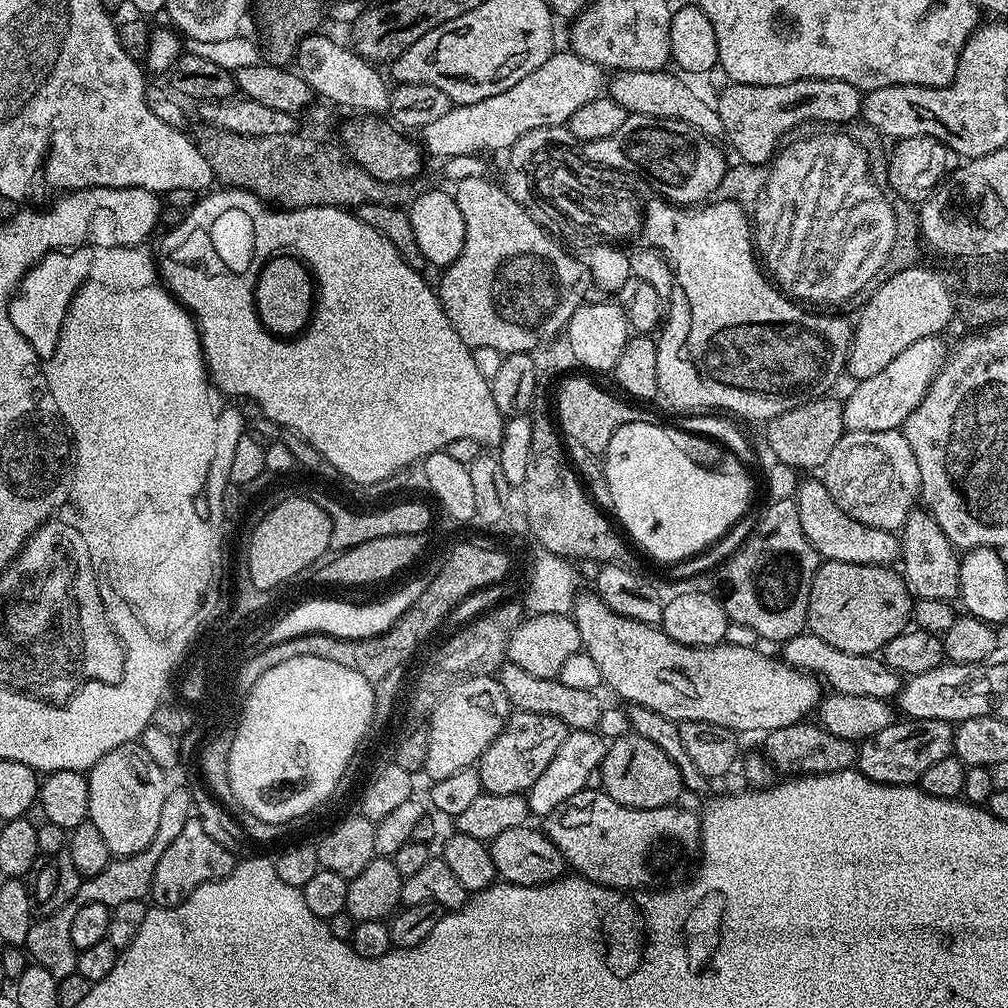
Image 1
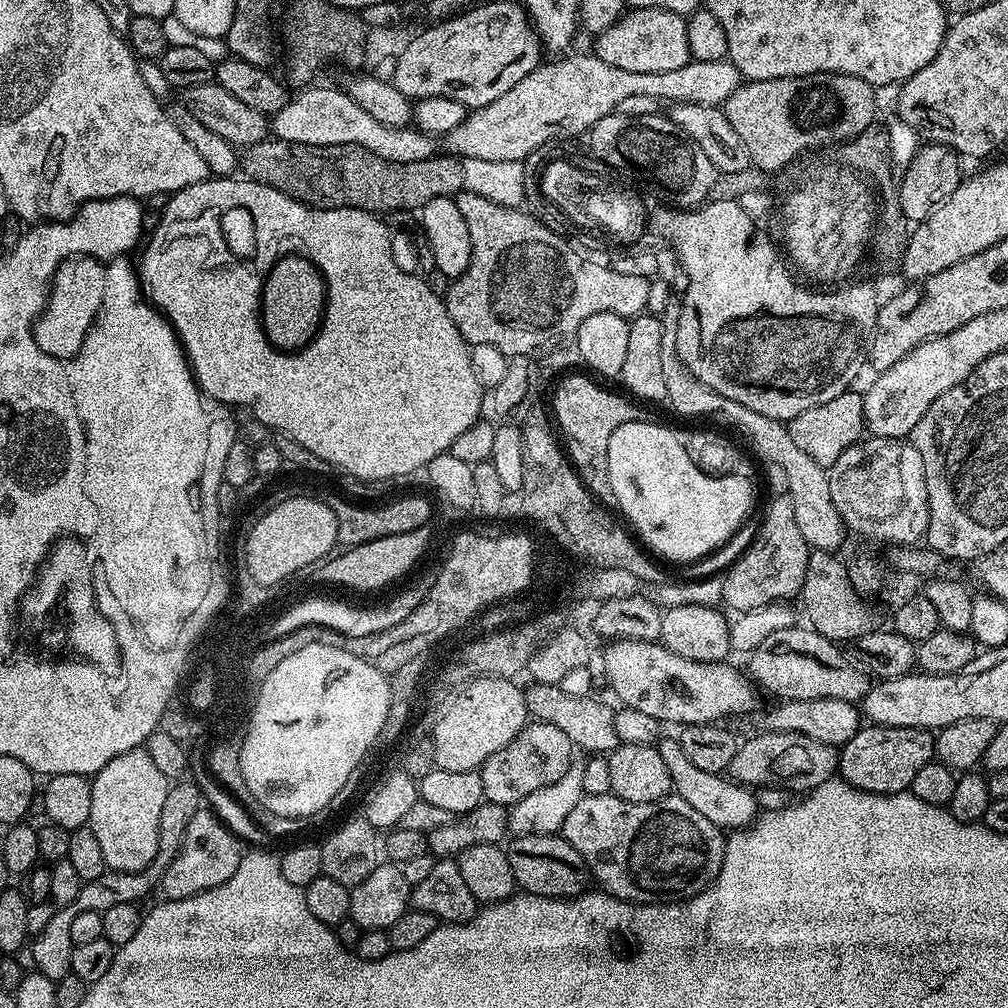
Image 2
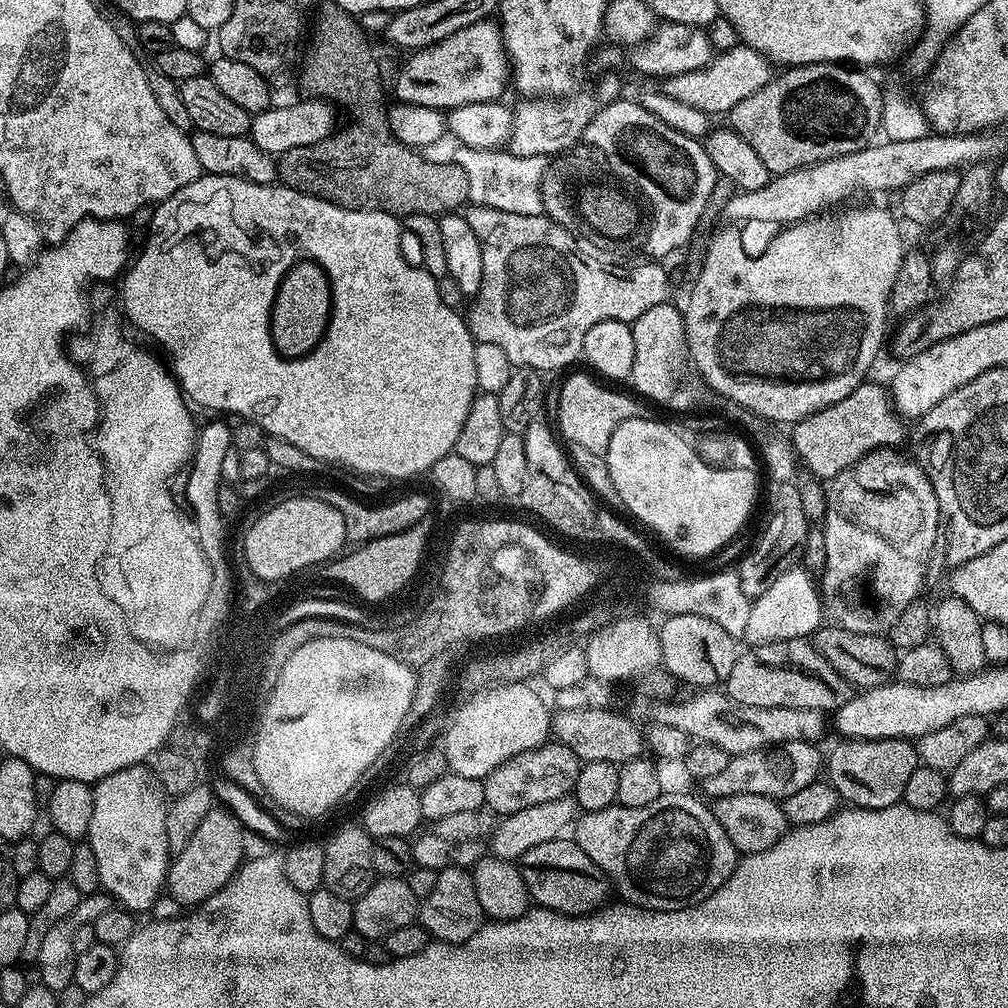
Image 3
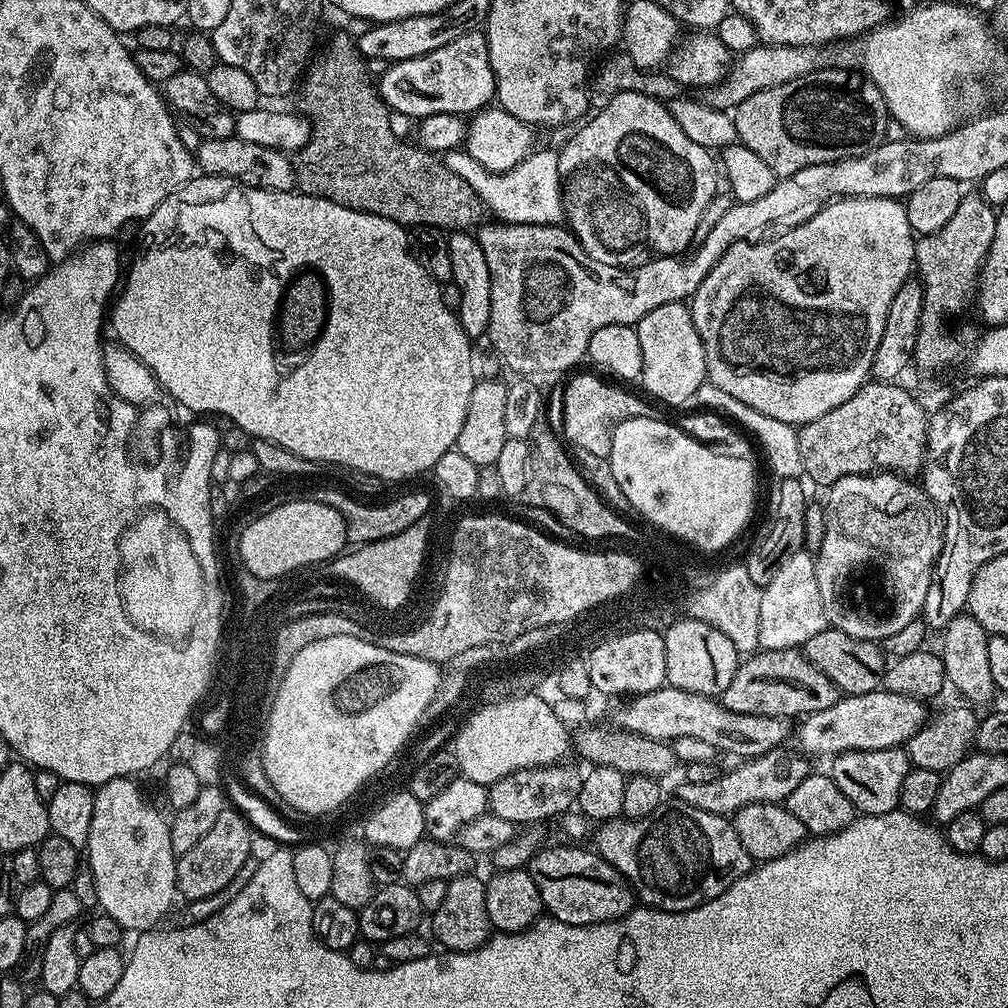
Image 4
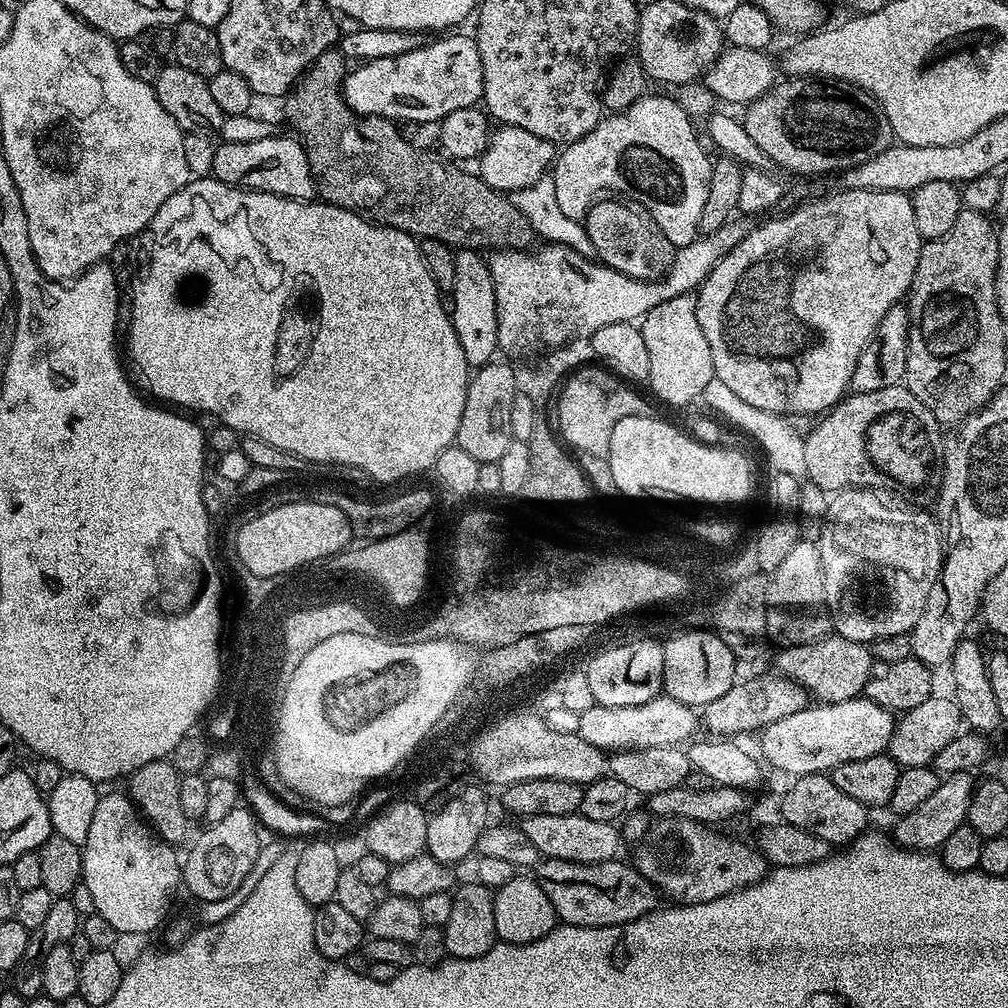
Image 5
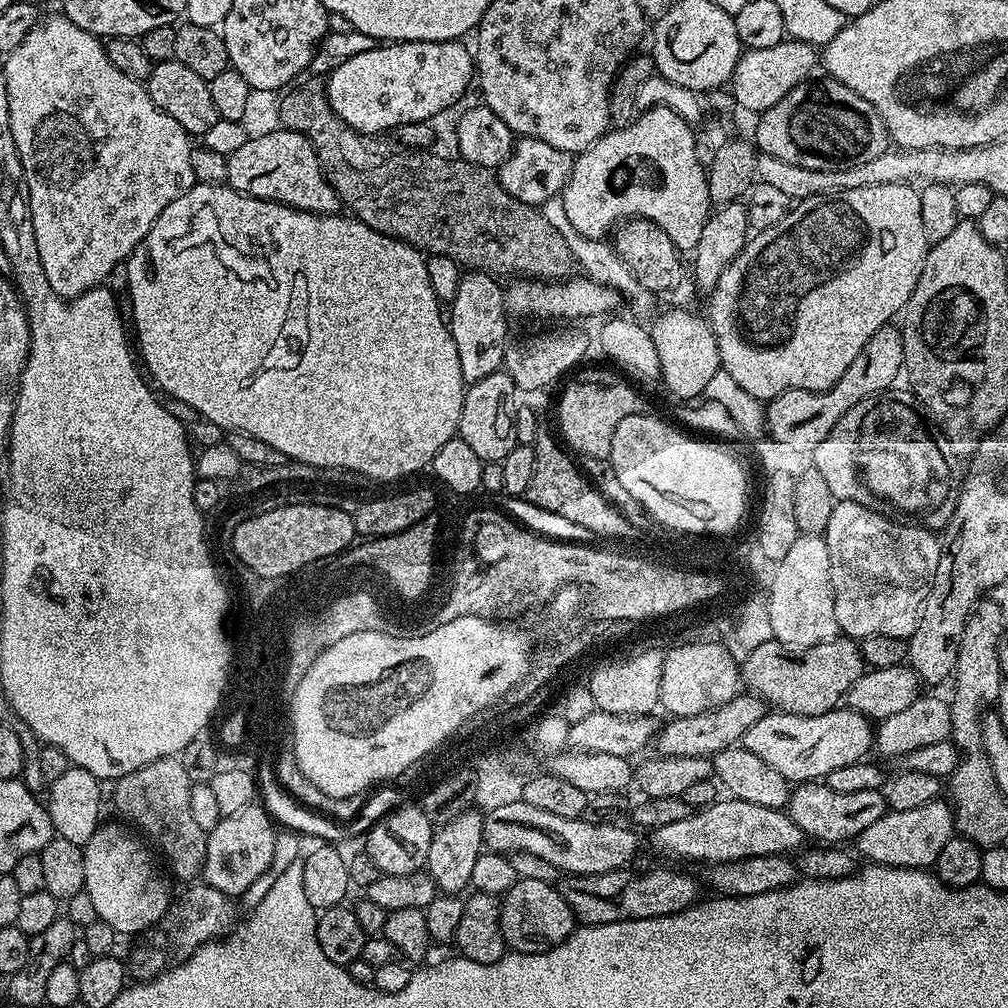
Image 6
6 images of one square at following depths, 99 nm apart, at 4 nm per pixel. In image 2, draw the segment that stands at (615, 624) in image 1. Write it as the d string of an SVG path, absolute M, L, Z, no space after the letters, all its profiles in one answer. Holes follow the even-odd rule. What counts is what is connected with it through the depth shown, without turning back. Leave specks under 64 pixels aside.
M613 640L603 649L604 676L614 695L625 708L642 710L650 718L665 725L711 724L723 721L723 716L744 716L756 708L757 689L743 671L731 668L731 663L703 664L674 654L654 640Z

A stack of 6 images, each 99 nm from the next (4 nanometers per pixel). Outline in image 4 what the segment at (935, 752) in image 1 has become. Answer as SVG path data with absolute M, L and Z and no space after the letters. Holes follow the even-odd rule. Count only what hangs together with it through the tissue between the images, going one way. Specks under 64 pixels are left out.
M903 747L837 752L831 757L830 763L833 782L838 786L838 790L842 790L842 794L846 794L846 798L850 798L857 813L877 816L900 808L902 781L913 767Z

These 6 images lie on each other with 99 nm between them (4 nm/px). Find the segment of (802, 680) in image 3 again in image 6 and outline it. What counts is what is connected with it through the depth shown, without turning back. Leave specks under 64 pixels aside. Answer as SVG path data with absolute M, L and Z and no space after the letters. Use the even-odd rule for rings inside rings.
M738 694L730 702L697 716L677 716L659 729L654 748L662 756L717 756L722 750L743 741L746 730L766 714L766 705L755 694Z

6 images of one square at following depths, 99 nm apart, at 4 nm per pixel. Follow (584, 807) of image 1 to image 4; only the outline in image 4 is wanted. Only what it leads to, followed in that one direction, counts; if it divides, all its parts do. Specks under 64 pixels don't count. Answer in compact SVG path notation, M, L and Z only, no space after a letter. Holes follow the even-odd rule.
M662 802L654 814L630 820L606 820L596 829L595 852L618 870L641 905L665 912L685 912L718 898L738 878L752 871L754 861L725 817L706 814L679 802Z

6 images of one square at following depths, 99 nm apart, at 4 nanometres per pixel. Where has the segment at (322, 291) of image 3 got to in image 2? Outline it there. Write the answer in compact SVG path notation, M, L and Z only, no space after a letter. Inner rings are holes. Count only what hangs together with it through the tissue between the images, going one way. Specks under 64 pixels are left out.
M283 256L268 272L261 292L261 324L268 343L277 351L296 352L319 331L327 301L327 287L320 269L304 256Z

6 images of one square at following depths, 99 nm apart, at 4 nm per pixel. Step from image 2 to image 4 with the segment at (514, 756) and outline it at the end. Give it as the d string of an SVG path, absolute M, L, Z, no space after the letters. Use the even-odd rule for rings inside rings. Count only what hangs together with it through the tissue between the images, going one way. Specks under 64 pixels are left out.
M569 762L547 764L541 768L523 768L498 782L487 785L488 811L517 826L536 826L539 820L552 820L565 815L576 804L585 773Z

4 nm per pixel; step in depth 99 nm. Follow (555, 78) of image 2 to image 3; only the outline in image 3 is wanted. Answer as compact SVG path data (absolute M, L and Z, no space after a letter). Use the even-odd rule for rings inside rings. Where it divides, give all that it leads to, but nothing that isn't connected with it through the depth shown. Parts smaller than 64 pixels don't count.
M737 43L735 48L716 52L711 64L702 66L698 70L663 77L662 90L677 102L694 106L694 110L702 110L710 118L716 118L719 112L720 115L728 113L731 108L738 106L738 102L742 102L742 98L750 98L750 94L762 90L762 86L772 81L773 75L773 65L767 58L750 46ZM569 95L567 98L524 98L512 113L512 129L506 141L507 151L519 156L551 158L555 152L564 152L583 137L597 105L588 96Z

